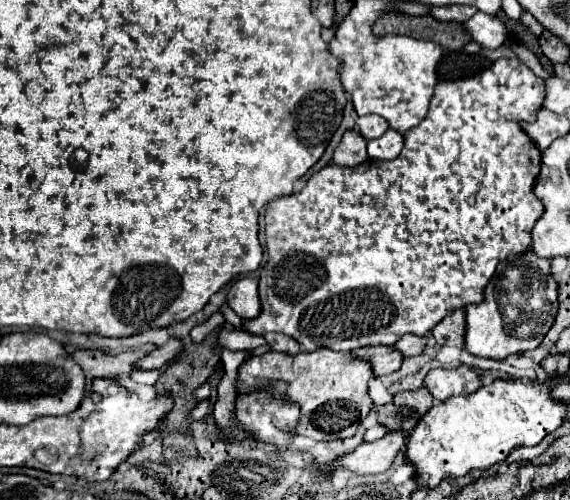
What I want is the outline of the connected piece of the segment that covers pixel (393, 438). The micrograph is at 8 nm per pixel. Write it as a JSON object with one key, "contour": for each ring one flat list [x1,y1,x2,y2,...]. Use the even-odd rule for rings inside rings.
{"contour":[[402,431,396,433,388,433,386,437,372,441,372,443,362,443,358,445,354,451,336,457,334,461,320,465,318,467,318,475,316,479,324,479,334,475,334,471,338,469,346,469,352,475,376,475,376,473,384,473,390,469,394,457,398,451,402,451,406,445,406,437,402,435]]}

